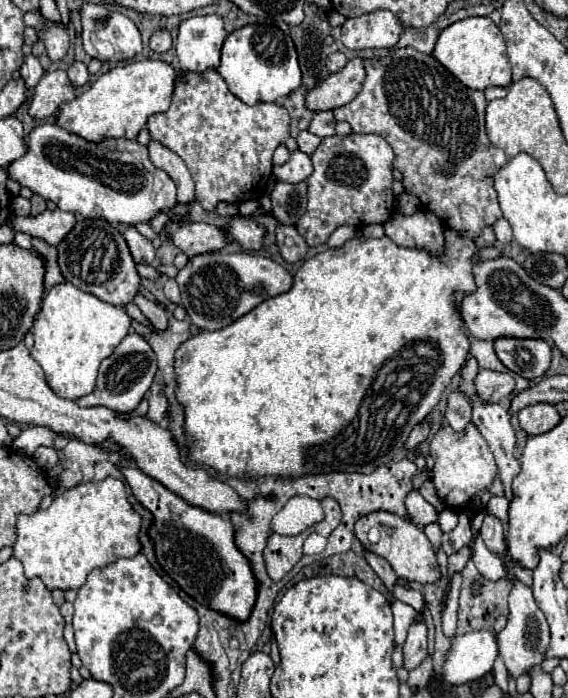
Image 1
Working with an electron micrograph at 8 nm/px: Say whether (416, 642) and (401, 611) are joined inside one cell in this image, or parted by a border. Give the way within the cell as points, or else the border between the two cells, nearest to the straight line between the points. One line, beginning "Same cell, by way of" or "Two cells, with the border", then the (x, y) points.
Two cells, with the border (403, 645), (406, 641), (407, 633), (409, 627), (412, 625), (413, 619), (415, 619), (415, 617), (418, 616)

